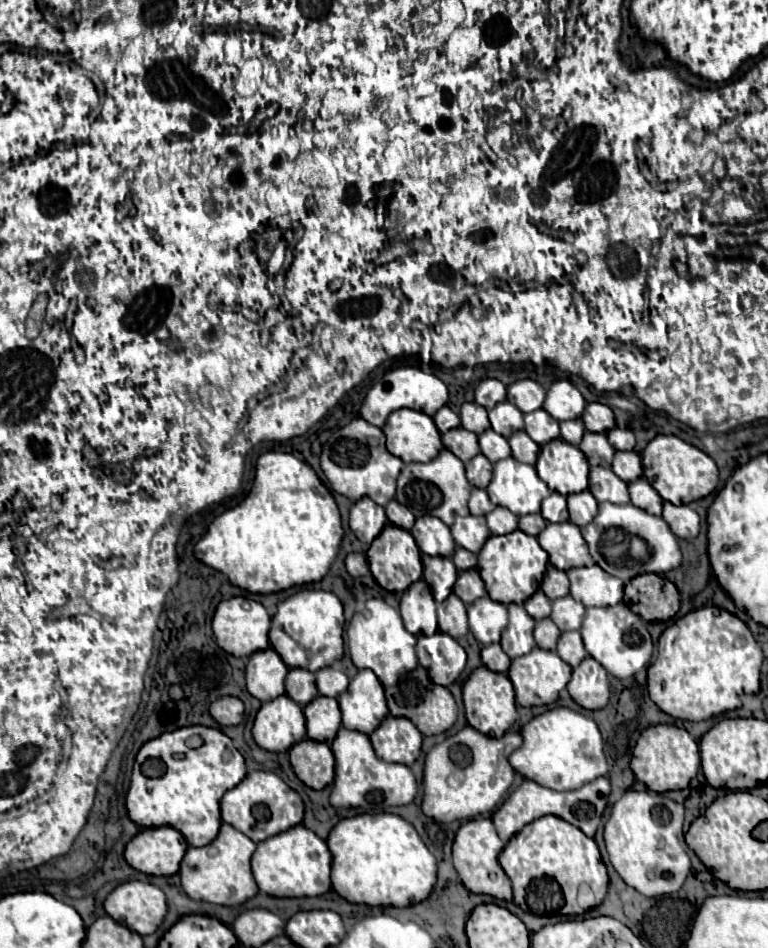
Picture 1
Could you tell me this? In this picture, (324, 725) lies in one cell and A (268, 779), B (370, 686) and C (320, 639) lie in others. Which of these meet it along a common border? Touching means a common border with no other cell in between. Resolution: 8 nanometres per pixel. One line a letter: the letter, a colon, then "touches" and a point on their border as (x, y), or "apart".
A: apart
B: touches (340, 711)
C: apart

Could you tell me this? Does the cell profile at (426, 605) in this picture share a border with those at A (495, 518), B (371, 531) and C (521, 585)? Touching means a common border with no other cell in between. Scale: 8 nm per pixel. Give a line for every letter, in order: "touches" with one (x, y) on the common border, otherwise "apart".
A: apart
B: apart
C: apart

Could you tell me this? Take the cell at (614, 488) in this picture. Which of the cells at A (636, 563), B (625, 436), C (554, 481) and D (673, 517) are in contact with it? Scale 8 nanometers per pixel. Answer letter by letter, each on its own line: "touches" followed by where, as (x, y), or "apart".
A: touches (613, 502)
B: apart
C: touches (588, 477)
D: apart

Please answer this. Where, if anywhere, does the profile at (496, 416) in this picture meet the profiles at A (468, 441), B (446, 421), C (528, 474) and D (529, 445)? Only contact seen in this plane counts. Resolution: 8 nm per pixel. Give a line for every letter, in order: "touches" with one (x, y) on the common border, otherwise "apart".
A: apart
B: apart
C: apart
D: touches (515, 432)

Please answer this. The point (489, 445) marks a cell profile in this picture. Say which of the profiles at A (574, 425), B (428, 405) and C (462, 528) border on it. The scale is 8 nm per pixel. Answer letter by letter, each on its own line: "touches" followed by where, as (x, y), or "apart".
A: apart
B: apart
C: apart

